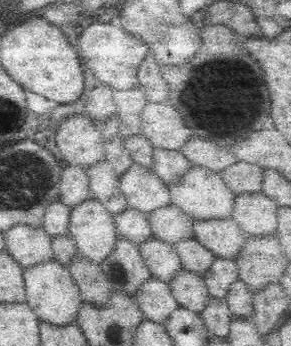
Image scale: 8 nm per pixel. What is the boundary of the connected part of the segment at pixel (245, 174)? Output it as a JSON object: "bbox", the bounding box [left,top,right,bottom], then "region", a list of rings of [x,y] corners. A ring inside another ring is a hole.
{"bbox":[218,162,261,194],"region":[[[235,162],[218,171],[221,180],[235,194],[261,190],[261,168],[249,162]]]}

